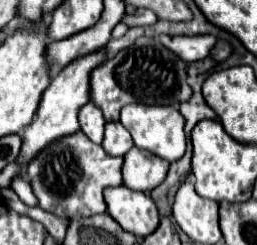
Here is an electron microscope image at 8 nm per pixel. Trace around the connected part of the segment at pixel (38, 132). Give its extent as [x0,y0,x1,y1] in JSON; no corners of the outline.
[17,50,105,180]

